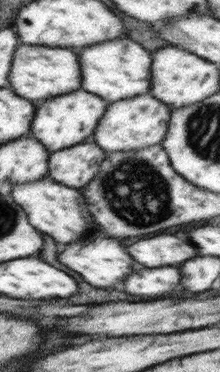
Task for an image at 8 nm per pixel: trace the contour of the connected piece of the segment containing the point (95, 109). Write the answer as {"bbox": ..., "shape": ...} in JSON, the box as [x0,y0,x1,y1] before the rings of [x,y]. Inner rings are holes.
{"bbox":[31,90,106,154],"shape":[[[77,90],[77,94],[63,94],[61,98],[48,98],[37,103],[37,110],[41,110],[41,114],[34,117],[31,136],[44,143],[51,154],[81,144],[93,134],[106,108],[106,100],[85,90]]]}

